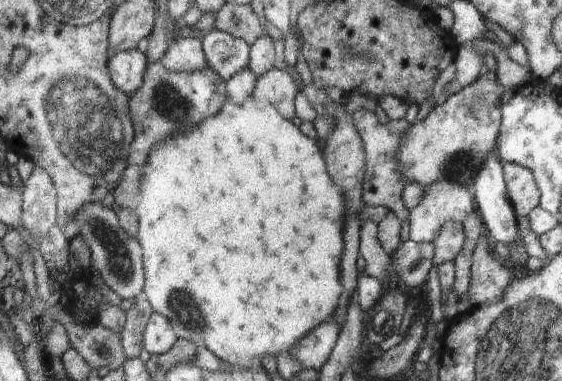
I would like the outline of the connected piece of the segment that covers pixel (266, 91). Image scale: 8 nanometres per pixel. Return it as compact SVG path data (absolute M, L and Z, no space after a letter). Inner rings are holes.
M272 67L264 75L256 77L256 85L254 85L251 97L256 101L266 101L270 105L276 105L284 117L295 119L297 91L298 89L290 73Z

